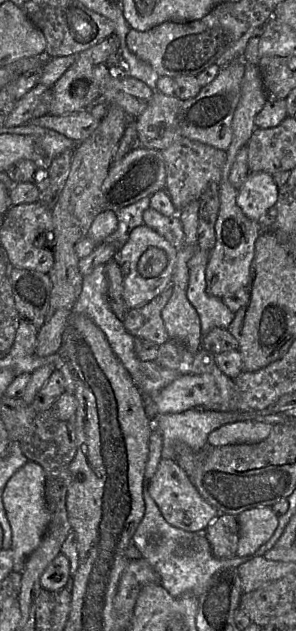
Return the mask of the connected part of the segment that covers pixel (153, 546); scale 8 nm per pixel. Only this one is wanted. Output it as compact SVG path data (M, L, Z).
M143 481L143 499L145 512L136 528L132 543L126 550L126 557L142 558L147 561L160 577L161 585L171 596L180 597L184 593L191 593L198 597L203 593L207 584L221 569L237 568L250 558L233 557L218 559L213 556L211 546L204 533L192 533L175 528L163 518L158 506L149 496L146 481Z

